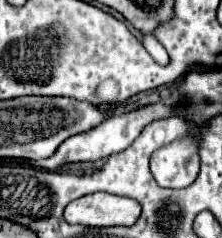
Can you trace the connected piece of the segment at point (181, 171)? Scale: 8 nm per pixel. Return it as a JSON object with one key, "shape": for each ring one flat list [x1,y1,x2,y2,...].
{"shape":[[179,139,155,151,150,159,151,173,161,187,187,187,199,173,199,155,193,139]]}

